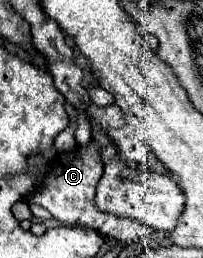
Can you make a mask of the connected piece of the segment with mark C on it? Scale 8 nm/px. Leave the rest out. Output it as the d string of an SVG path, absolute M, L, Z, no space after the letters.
M91 138L89 144L85 146L77 146L73 150L67 152L59 152L51 164L49 170L45 174L45 182L33 192L31 202L37 206L47 208L59 222L63 224L79 224L85 228L93 228L109 238L115 238L119 242L135 242L135 240L143 240L145 236L149 236L151 232L155 232L153 228L141 224L139 220L131 220L131 218L121 218L115 214L107 214L101 212L95 204L95 190L97 184L103 176L103 160L101 160L101 144Z

